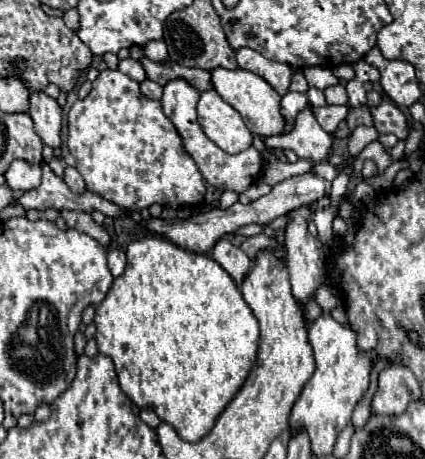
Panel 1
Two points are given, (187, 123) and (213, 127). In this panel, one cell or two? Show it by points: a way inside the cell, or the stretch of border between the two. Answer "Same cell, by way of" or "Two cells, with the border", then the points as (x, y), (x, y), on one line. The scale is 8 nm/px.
Two cells, with the border (200, 93), (196, 113), (198, 123), (201, 125), (205, 136), (223, 152), (227, 152), (227, 154), (239, 154), (239, 152), (243, 152), (247, 148)

